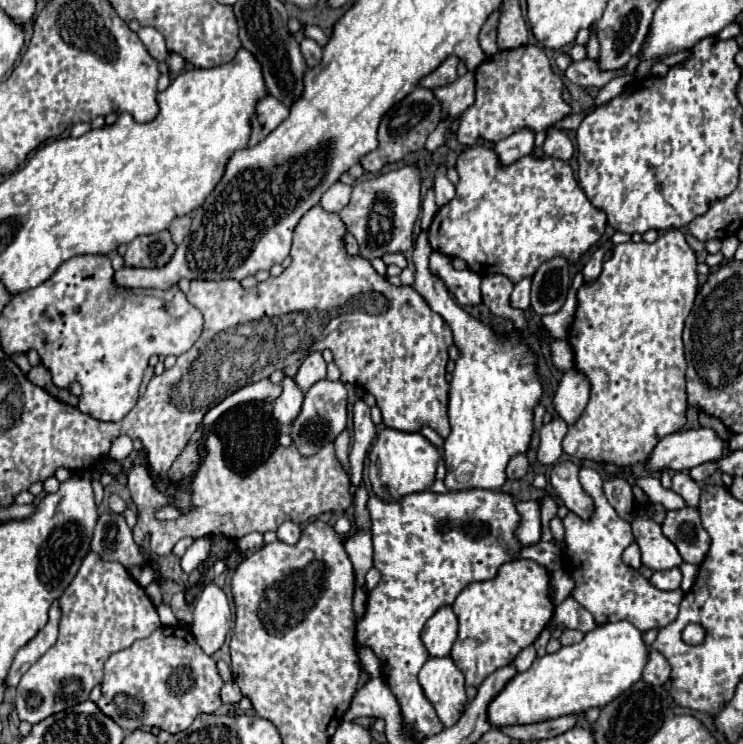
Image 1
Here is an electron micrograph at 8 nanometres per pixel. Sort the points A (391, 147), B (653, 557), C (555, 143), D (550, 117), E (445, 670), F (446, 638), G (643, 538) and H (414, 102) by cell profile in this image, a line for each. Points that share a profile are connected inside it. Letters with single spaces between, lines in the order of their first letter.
A H
B G
C
D
E
F

